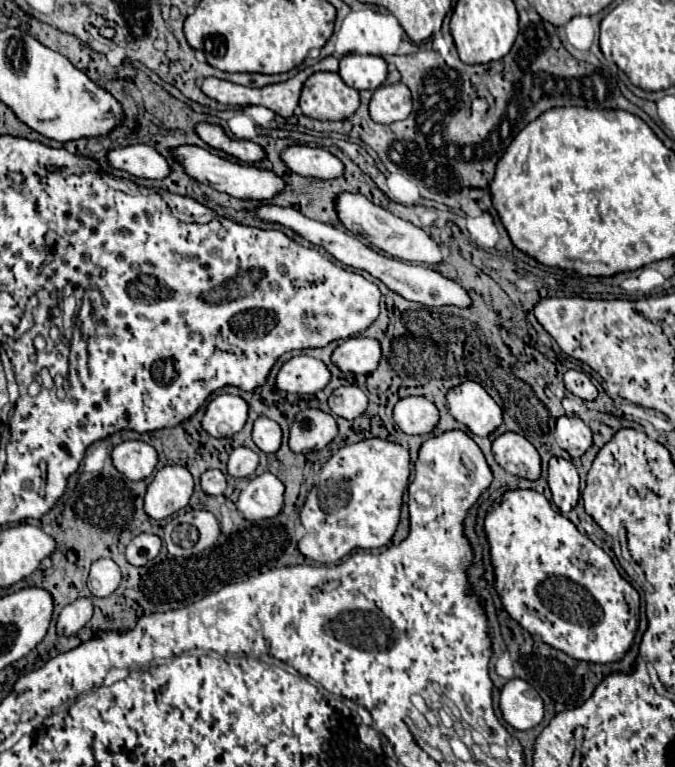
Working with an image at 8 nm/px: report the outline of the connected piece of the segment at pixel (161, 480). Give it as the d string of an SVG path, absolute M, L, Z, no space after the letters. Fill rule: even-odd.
M164 466L148 486L144 510L150 518L168 518L188 504L192 490L192 474L184 466Z

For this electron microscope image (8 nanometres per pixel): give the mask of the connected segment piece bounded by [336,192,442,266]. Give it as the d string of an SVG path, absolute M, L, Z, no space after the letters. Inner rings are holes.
M340 192L336 196L336 214L348 232L352 232L356 236L364 236L372 246L380 248L382 252L386 252L392 258L424 262L424 264L432 264L432 266L442 262L442 254L440 254L438 244L422 228L390 214L388 210L384 210L382 206L376 206L374 202L370 202L362 194Z

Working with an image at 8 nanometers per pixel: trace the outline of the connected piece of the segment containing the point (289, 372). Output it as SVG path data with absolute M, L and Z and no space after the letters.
M294 356L282 364L274 386L282 392L316 394L330 380L330 372L322 360L310 356Z

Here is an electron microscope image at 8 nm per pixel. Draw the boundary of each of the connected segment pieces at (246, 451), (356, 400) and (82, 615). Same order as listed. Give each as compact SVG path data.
M236 448L228 460L228 474L234 478L246 478L254 474L258 466L258 454L250 448Z
M340 386L330 394L328 404L332 414L342 416L346 420L354 420L360 414L364 414L368 406L368 398L358 386Z
M76 598L76 602L68 604L58 616L58 634L70 636L76 634L88 620L92 618L92 600Z

